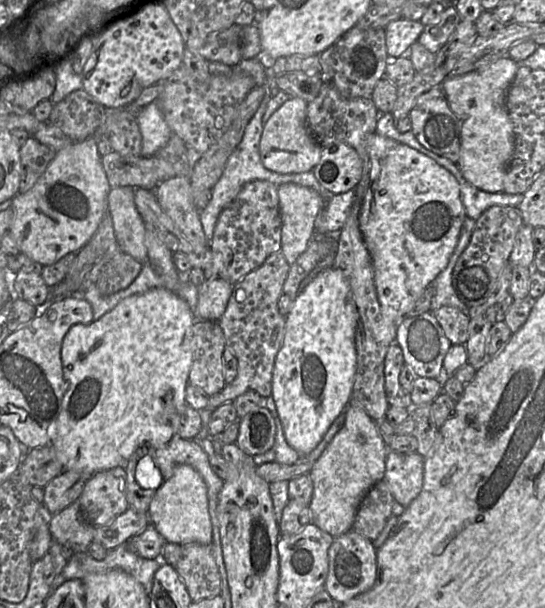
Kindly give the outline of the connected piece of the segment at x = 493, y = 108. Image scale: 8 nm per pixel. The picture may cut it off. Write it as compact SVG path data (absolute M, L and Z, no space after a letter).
M504 55L485 67L460 76L448 76L441 84L451 110L460 119L461 139L457 166L476 188L500 193L515 146L515 135L506 107L507 91L519 63Z

